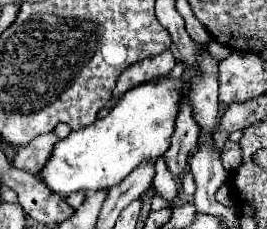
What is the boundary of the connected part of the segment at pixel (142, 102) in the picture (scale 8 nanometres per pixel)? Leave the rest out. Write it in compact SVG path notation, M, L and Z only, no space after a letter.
M159 78L125 92L109 116L71 132L67 138L59 140L57 146L53 146L49 160L39 172L41 182L45 182L51 192L61 194L63 198L79 190L95 192L119 184L143 160L155 160L167 152L179 98L181 82L167 78Z

